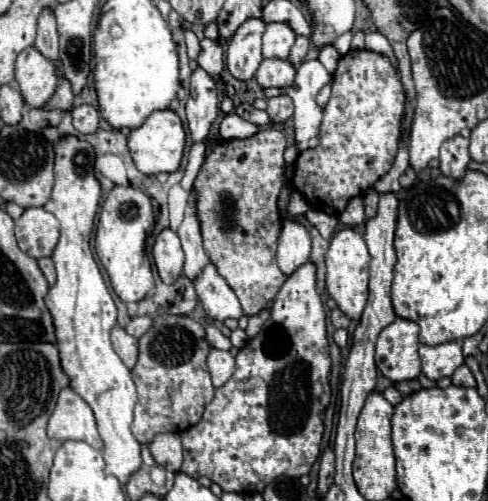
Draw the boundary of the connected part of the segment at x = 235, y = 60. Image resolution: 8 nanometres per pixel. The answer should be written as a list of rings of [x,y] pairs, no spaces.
[[[247,19],[233,35],[227,49],[227,69],[235,79],[253,79],[257,67],[261,65],[261,35],[265,23],[261,19]]]

